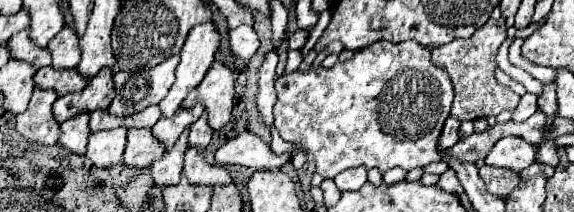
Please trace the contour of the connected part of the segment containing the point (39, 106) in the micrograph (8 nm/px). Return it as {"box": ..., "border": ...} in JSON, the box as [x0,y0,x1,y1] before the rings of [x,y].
{"box":[16,87,60,145],"border":[[[36,87],[28,109],[16,117],[16,131],[32,143],[54,145],[60,133],[60,125],[52,115],[52,103],[56,99],[54,91],[42,91]]]}

